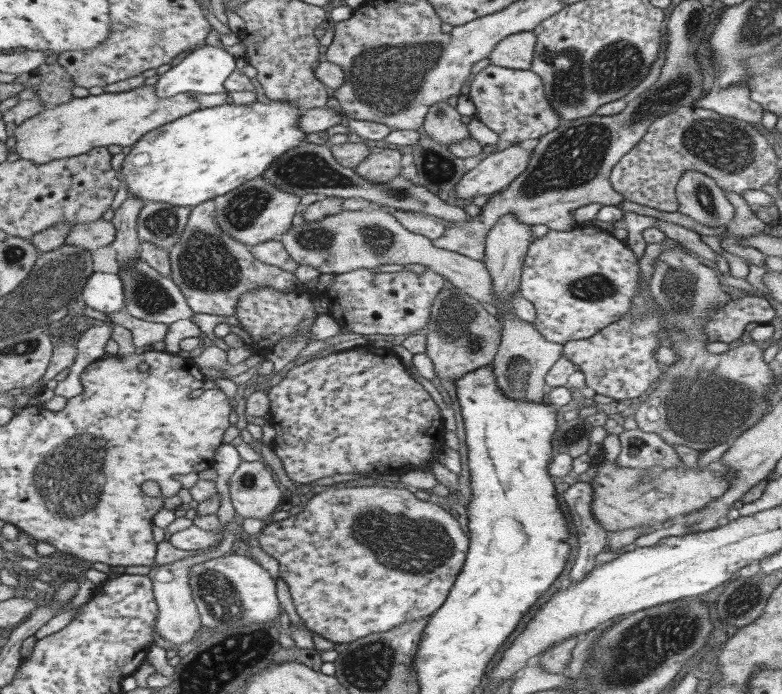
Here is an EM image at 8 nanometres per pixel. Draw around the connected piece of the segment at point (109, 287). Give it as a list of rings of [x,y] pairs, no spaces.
[[[92,273],[83,289],[86,306],[100,312],[120,312],[125,308],[125,288],[116,274]]]

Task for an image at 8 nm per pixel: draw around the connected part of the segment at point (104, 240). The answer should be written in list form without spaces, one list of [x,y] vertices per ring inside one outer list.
[[[98,219],[92,223],[74,225],[66,235],[64,245],[79,246],[80,250],[93,251],[101,246],[108,246],[115,239],[116,229],[112,220]]]

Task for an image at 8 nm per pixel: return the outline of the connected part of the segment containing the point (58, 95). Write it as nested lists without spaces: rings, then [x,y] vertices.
[[[58,61],[52,64],[44,62],[37,69],[16,75],[15,82],[24,90],[34,91],[46,109],[68,103],[73,98],[74,79]]]

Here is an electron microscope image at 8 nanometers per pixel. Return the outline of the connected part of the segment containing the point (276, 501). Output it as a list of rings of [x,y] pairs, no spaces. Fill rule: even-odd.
[[[263,461],[241,462],[229,478],[229,493],[235,511],[244,518],[259,518],[264,524],[279,510],[284,500],[284,488],[278,483],[273,471]]]

